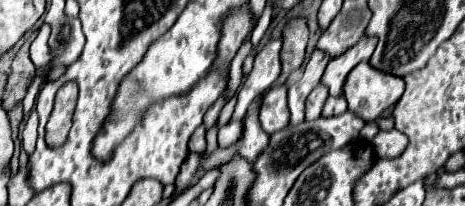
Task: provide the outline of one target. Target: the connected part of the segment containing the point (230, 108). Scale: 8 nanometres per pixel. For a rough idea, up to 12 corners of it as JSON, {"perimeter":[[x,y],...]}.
{"perimeter":[[237,95],[223,107],[217,127],[228,123],[233,115]]}

